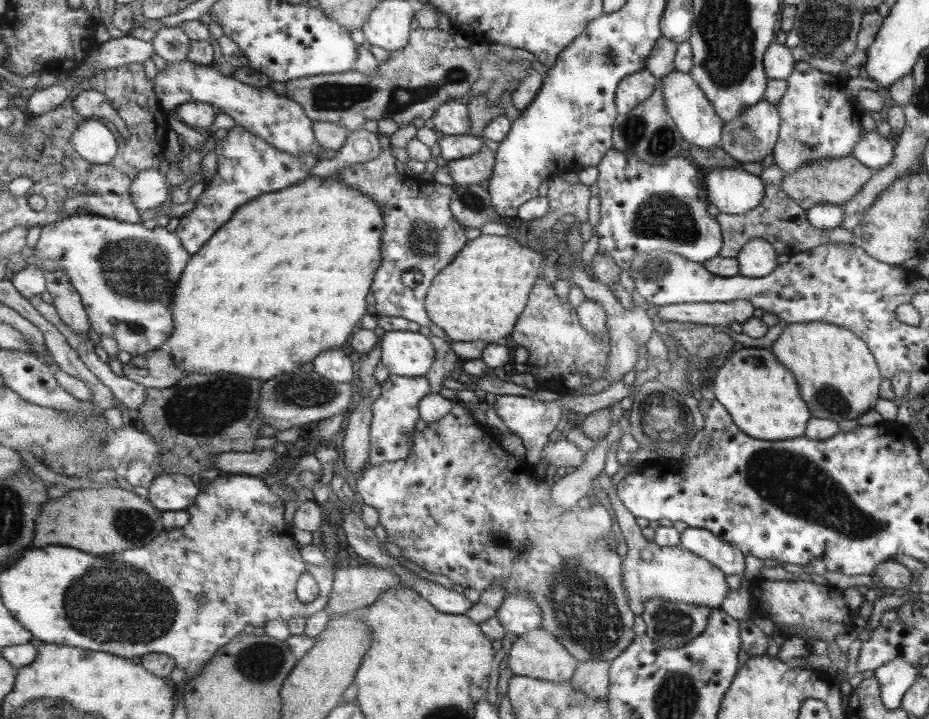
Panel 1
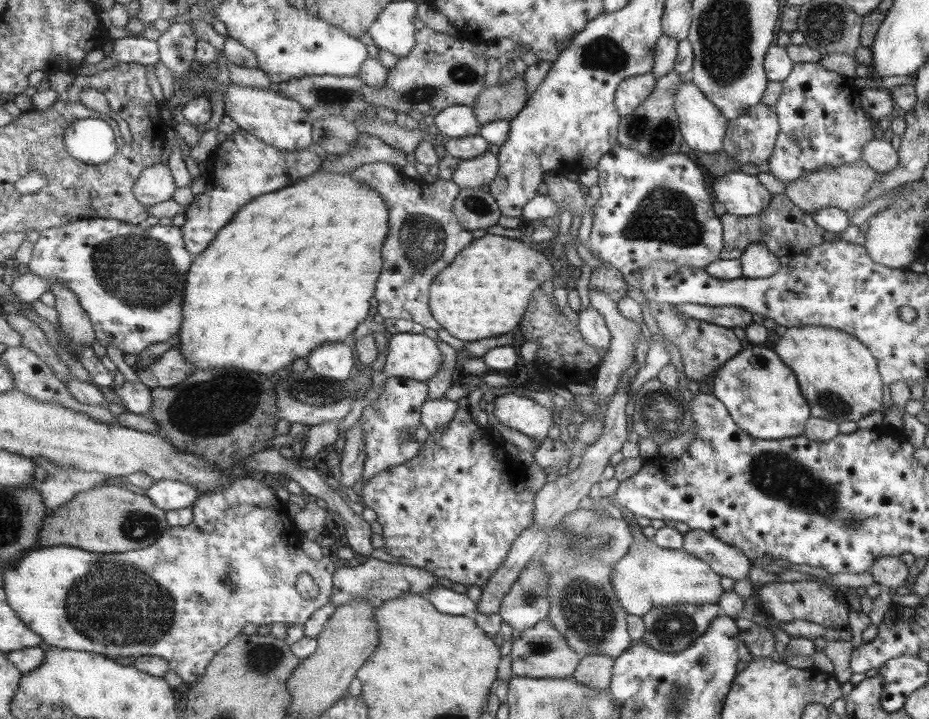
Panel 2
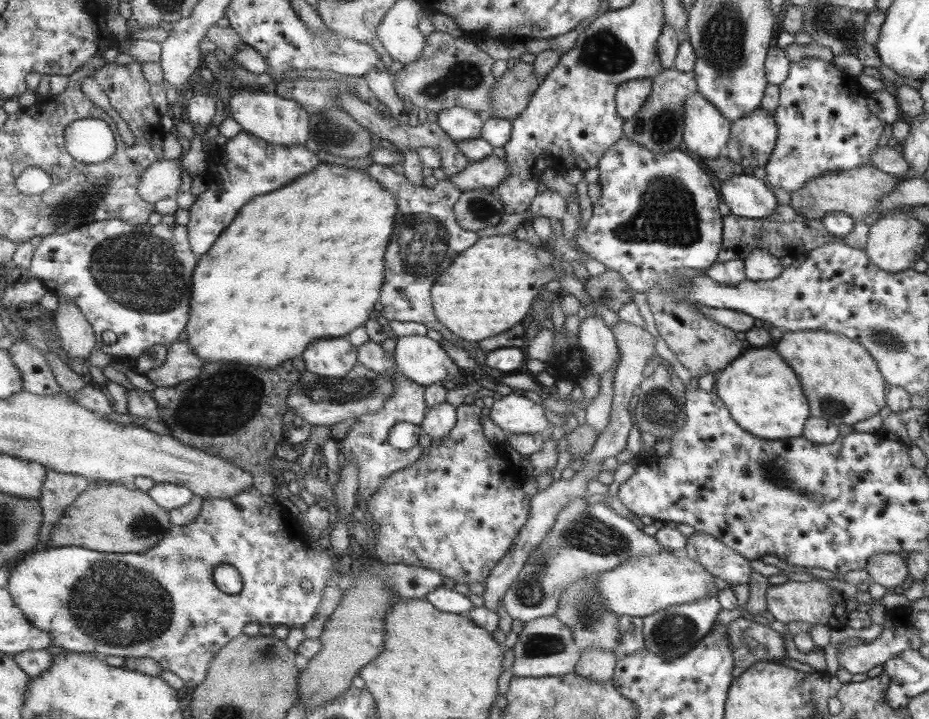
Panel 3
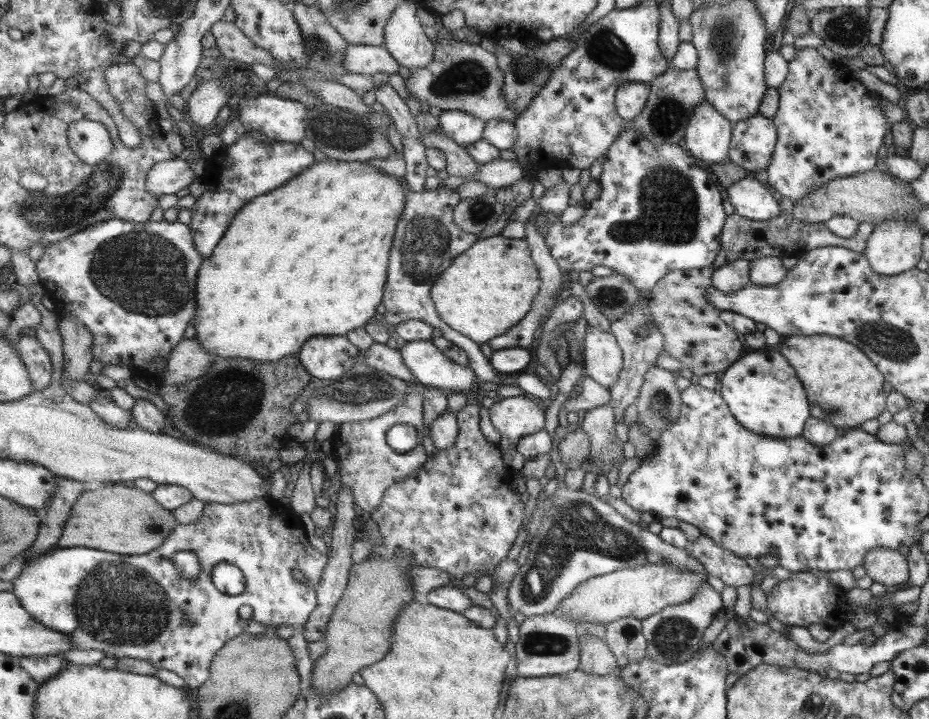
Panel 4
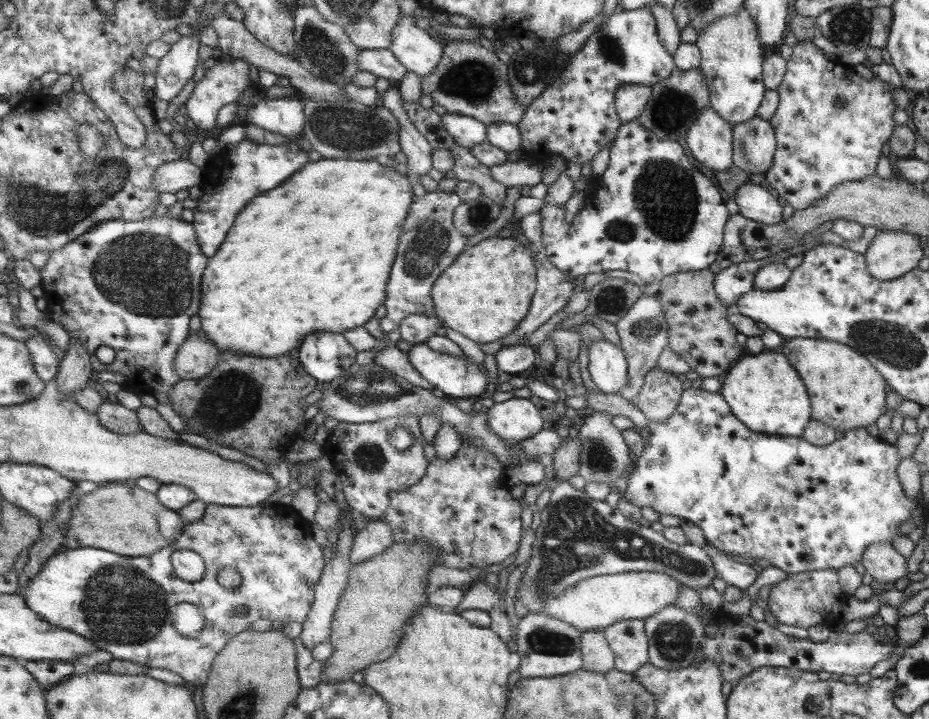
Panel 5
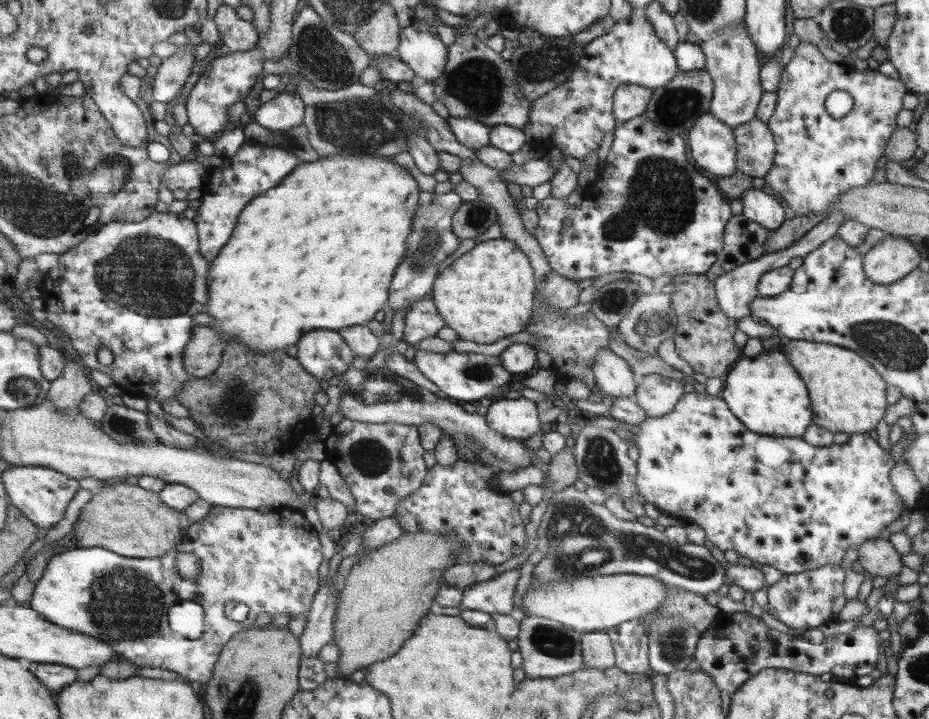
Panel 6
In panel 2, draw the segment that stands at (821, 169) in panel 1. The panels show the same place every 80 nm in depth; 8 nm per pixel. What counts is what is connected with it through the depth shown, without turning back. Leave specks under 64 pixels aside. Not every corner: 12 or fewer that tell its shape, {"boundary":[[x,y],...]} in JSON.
{"boundary":[[863,159],[804,172],[784,196],[803,212],[865,204],[878,173]]}

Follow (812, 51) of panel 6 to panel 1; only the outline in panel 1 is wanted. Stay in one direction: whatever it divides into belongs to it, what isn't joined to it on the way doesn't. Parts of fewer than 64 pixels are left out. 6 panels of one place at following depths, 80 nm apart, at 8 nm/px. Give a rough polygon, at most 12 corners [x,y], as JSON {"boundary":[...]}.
{"boundary":[[794,63],[777,107],[784,174],[862,138],[845,79]]}

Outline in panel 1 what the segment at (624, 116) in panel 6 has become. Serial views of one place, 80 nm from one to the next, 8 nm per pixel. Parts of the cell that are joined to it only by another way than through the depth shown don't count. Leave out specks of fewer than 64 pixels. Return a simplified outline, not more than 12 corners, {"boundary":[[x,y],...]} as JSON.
{"boundary":[[646,68],[623,79],[616,92],[624,115],[649,98],[659,79]]}

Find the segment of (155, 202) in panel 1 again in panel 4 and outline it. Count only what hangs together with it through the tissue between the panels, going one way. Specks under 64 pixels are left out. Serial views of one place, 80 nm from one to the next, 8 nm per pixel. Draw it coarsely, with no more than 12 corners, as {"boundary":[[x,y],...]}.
{"boundary":[[186,156],[158,162],[147,177],[153,196],[196,181]]}

